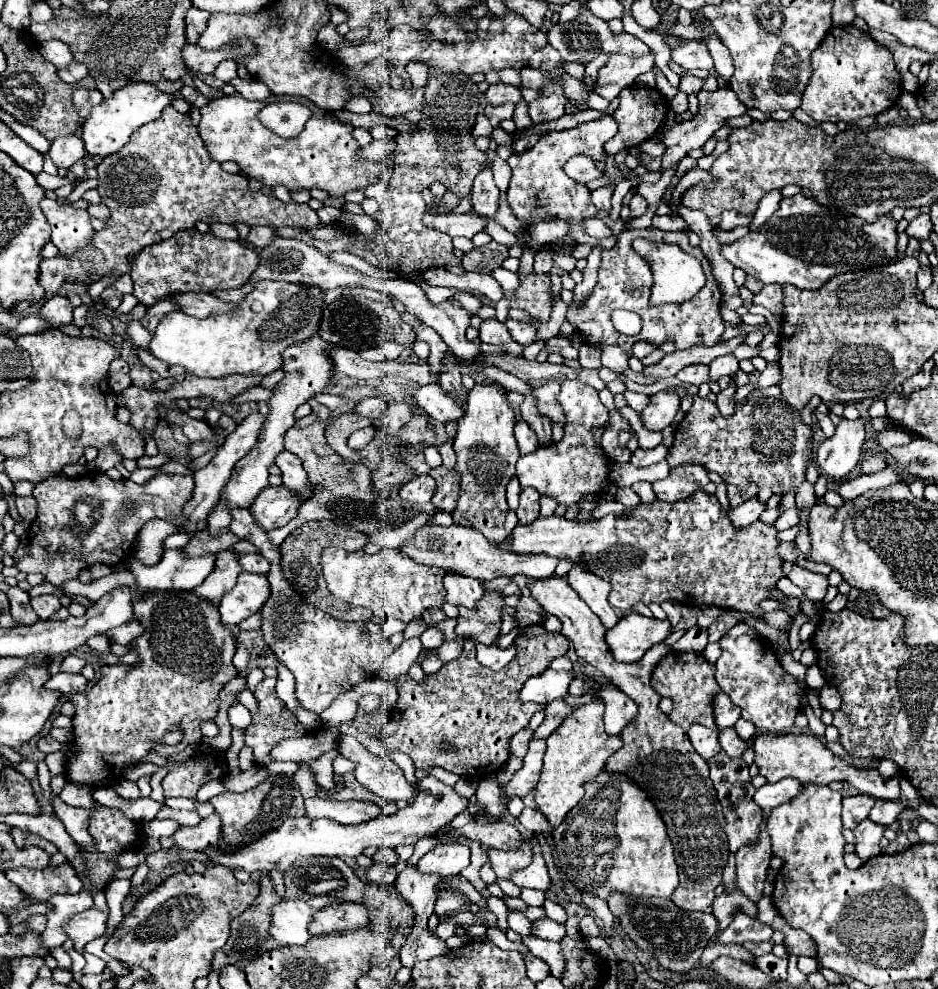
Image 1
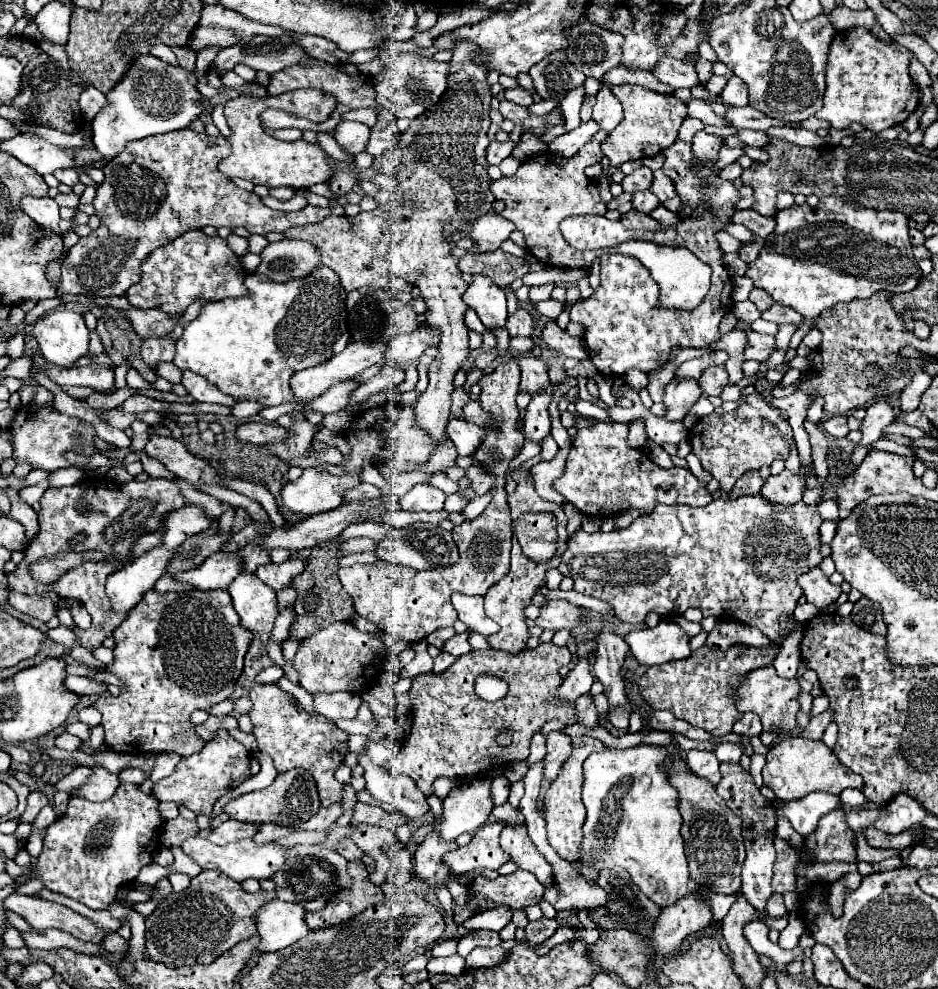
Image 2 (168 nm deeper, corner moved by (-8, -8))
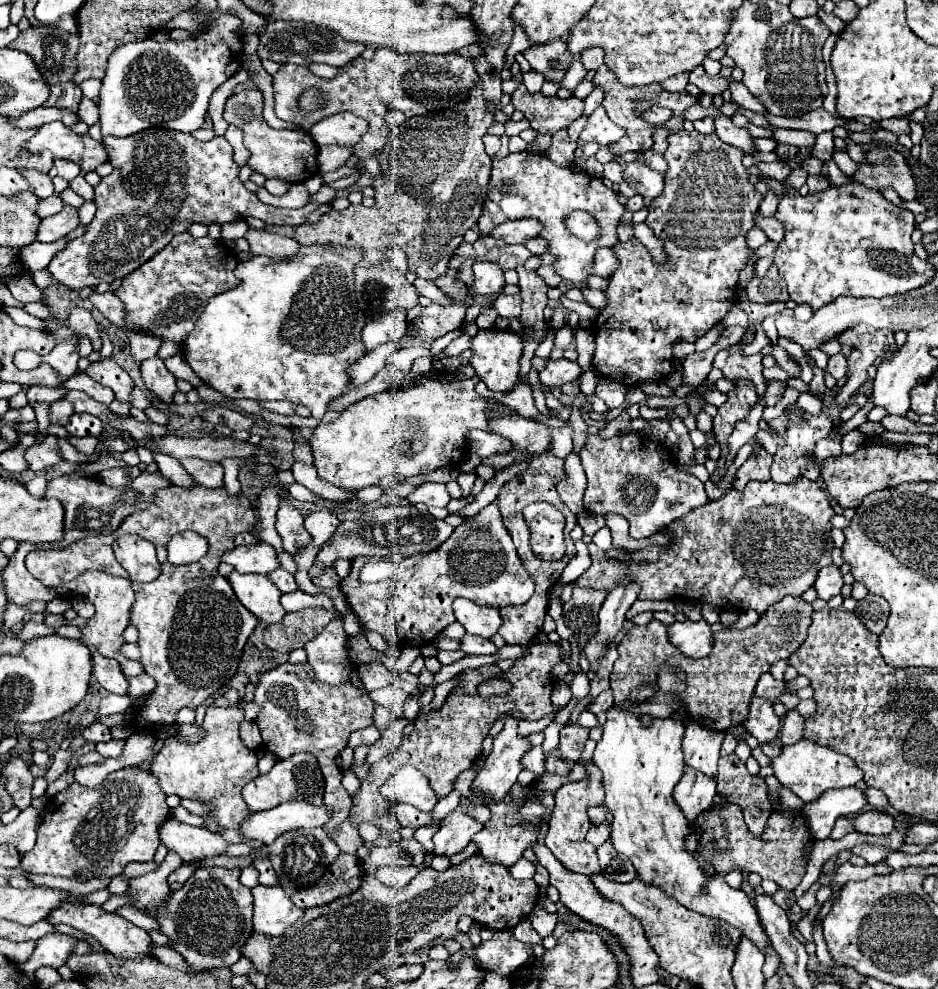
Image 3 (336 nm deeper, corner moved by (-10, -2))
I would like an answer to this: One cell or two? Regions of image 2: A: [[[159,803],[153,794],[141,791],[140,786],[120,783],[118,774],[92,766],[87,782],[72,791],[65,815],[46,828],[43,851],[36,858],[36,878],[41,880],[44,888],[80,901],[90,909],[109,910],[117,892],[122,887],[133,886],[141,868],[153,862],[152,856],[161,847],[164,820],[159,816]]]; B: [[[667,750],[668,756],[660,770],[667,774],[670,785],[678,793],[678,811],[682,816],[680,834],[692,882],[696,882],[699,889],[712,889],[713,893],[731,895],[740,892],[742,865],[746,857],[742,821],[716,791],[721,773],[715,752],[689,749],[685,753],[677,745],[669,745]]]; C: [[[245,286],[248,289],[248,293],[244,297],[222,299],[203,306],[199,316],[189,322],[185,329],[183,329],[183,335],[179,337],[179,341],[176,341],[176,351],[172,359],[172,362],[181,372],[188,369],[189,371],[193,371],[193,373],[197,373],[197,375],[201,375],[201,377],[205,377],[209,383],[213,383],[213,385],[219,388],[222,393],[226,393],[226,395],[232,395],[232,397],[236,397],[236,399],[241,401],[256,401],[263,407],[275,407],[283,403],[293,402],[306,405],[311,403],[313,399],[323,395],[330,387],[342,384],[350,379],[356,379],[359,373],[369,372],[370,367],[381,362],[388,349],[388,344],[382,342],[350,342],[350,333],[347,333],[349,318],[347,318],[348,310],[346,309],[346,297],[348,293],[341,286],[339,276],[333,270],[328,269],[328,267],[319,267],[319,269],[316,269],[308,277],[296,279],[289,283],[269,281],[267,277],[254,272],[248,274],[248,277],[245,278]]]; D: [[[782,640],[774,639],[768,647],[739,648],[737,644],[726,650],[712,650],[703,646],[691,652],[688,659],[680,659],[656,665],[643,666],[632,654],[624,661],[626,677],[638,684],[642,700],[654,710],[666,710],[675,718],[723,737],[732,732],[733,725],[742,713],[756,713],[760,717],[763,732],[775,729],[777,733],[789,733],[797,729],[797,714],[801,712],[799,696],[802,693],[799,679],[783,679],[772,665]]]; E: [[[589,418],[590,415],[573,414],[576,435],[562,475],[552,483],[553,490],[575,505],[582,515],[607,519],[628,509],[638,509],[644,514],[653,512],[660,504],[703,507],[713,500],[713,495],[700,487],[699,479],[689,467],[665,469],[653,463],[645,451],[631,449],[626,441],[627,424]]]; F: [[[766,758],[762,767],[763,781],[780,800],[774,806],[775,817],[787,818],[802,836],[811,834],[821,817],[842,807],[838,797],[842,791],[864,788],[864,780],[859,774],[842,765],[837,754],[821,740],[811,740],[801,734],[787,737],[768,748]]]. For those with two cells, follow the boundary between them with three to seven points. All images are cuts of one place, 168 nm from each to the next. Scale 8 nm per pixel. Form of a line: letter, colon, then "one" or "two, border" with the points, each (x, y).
A: two, border (120, 783), (109, 798), (101, 801), (93, 801), (79, 795), (71, 795)
B: two, border (686, 753), (685, 764), (692, 771), (715, 786)
C: two, border (349, 341), (341, 350), (327, 360), (297, 370), (290, 377), (290, 389), (295, 401)
D: two, border (771, 665), (749, 670), (731, 690), (729, 698), (741, 713)
E: one
F: two, border (838, 795), (831, 792), (812, 791), (796, 799), (780, 800)

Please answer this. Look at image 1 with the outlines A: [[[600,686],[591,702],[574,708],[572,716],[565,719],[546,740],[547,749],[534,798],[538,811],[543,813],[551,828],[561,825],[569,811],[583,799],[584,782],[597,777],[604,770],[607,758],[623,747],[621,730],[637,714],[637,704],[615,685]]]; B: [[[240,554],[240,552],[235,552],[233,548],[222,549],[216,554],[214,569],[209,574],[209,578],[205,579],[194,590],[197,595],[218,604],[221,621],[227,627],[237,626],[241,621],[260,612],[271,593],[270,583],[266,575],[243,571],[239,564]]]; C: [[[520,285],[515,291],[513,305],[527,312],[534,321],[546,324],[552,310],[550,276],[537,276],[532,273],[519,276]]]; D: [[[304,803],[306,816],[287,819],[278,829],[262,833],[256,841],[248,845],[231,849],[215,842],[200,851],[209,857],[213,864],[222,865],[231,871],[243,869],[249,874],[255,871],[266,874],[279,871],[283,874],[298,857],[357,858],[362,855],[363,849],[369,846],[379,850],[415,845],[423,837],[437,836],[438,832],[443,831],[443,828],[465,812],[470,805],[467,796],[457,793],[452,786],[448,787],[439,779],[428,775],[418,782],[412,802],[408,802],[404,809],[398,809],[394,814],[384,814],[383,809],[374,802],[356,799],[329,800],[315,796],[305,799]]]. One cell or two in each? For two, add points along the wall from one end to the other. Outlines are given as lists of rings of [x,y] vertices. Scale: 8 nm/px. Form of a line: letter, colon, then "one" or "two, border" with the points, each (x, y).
A: two, border (594, 698), (596, 697), (604, 706), (604, 730), (608, 734), (619, 736)
B: two, border (242, 570), (236, 577), (232, 587), (218, 603)
C: one
D: two, border (382, 813), (356, 824), (343, 824), (331, 818), (311, 818), (306, 816)

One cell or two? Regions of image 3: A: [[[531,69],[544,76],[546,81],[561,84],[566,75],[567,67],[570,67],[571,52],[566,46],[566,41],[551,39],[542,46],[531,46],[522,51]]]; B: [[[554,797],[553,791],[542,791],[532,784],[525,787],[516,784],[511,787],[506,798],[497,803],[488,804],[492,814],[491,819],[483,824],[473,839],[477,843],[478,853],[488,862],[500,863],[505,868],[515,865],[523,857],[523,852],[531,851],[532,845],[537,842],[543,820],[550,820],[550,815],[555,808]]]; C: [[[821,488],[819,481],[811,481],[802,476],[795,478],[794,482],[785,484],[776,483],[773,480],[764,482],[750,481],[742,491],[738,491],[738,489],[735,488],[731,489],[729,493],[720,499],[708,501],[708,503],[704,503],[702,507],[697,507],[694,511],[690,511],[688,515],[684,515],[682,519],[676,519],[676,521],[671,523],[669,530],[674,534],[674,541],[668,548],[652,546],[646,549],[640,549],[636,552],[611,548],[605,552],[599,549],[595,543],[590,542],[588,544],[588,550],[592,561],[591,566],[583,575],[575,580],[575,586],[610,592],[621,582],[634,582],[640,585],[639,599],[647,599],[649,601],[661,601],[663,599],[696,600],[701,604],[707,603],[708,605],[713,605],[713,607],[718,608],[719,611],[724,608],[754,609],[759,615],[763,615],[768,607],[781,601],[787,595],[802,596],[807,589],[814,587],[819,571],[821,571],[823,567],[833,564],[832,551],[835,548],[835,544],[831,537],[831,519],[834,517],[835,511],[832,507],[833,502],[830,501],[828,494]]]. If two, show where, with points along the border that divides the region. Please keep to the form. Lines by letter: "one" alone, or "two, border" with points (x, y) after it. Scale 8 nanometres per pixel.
A: one
B: one
C: one

